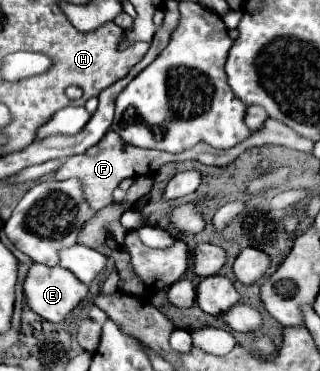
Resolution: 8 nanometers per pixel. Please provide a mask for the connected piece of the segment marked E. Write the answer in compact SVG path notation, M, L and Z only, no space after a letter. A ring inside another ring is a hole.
M32 265L26 281L24 281L24 293L26 293L26 303L32 311L36 311L40 317L46 321L60 323L66 319L68 313L72 313L80 301L86 299L88 295L88 285L82 285L68 269L64 267L46 267L46 265Z

